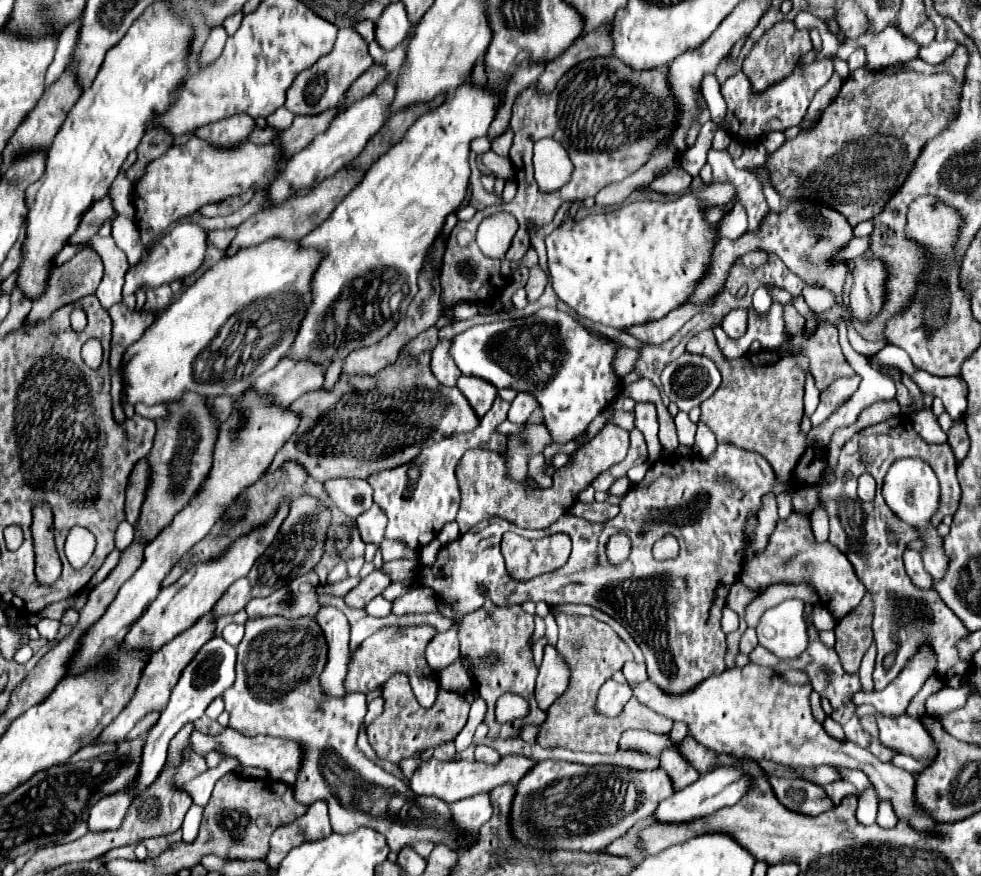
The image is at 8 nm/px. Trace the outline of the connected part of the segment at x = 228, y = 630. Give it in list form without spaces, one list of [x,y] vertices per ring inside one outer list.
[[[231,623],[230,626],[226,626],[226,628],[224,628],[222,636],[224,636],[224,640],[226,640],[228,644],[238,646],[238,644],[240,644],[240,640],[242,640],[242,636],[244,636],[244,628],[242,628],[242,626],[238,626],[236,623]]]

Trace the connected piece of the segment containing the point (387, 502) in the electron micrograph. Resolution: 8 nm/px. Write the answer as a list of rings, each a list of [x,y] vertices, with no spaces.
[[[496,398],[490,412],[484,418],[480,418],[480,424],[472,432],[450,436],[436,444],[430,444],[412,462],[372,474],[368,478],[370,486],[374,488],[374,502],[388,516],[388,526],[384,532],[386,540],[402,540],[408,548],[420,550],[438,536],[444,524],[456,518],[460,508],[456,464],[462,458],[462,454],[470,448],[488,448],[494,452],[506,450],[508,434],[500,434],[496,428],[500,422],[506,420],[508,408],[510,408],[508,402],[500,402],[500,398]]]

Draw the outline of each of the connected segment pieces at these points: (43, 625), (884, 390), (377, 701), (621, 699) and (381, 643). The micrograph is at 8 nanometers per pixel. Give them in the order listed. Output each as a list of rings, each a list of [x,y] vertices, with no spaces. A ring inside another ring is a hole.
[[[44,618],[44,620],[40,620],[40,622],[36,624],[36,628],[38,628],[40,638],[54,640],[54,638],[56,638],[56,632],[58,632],[58,628],[60,628],[60,622],[58,622],[58,620],[48,620],[48,618]]]
[[[840,321],[837,325],[839,332],[839,342],[843,351],[844,356],[848,358],[848,362],[850,362],[850,366],[854,368],[854,372],[858,372],[860,376],[862,376],[862,382],[860,382],[860,386],[858,386],[858,390],[854,392],[854,396],[842,406],[842,408],[838,408],[838,412],[834,412],[822,426],[818,426],[818,428],[812,428],[810,432],[808,432],[808,446],[812,446],[812,442],[816,444],[816,446],[828,446],[828,442],[830,442],[830,436],[832,436],[832,432],[836,430],[836,428],[842,428],[842,426],[850,426],[850,424],[854,424],[856,422],[856,418],[858,418],[858,414],[866,408],[866,406],[870,406],[870,404],[874,404],[874,402],[878,402],[878,400],[892,400],[894,396],[896,396],[896,386],[894,386],[894,380],[892,378],[886,378],[886,374],[880,374],[880,372],[876,372],[876,370],[872,370],[870,368],[870,364],[866,362],[866,358],[862,356],[862,354],[858,354],[856,350],[852,350],[852,346],[850,346],[850,342],[847,337],[847,328],[844,321]]]
[[[381,696],[373,699],[368,703],[367,706],[367,714],[364,717],[364,724],[368,726],[368,724],[372,723],[378,716],[382,714],[384,710],[384,700]]]
[[[608,680],[598,694],[598,702],[596,702],[596,710],[600,710],[600,714],[604,716],[618,716],[622,712],[622,708],[626,706],[626,702],[632,698],[632,688],[628,684],[618,684],[614,680]]]
[[[392,626],[392,628],[386,628],[386,630],[378,630],[368,640],[364,640],[358,646],[358,650],[352,654],[350,670],[348,670],[348,676],[346,676],[346,690],[368,694],[374,688],[384,686],[384,682],[392,674],[404,672],[404,674],[410,676],[410,686],[412,686],[412,692],[416,694],[416,700],[424,708],[430,708],[436,700],[438,684],[436,684],[436,672],[428,666],[428,662],[424,658],[424,648],[434,636],[436,636],[434,626],[408,626],[408,628]]]

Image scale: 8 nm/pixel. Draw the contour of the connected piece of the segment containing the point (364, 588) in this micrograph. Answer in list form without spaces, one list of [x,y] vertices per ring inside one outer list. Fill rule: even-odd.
[[[378,568],[378,570],[374,570],[370,576],[362,578],[362,582],[360,582],[352,592],[348,592],[348,594],[344,596],[344,600],[346,600],[346,604],[348,604],[350,608],[366,608],[366,604],[368,604],[372,598],[380,596],[390,582],[392,582],[392,580],[388,578],[388,574],[382,572],[382,568]]]

